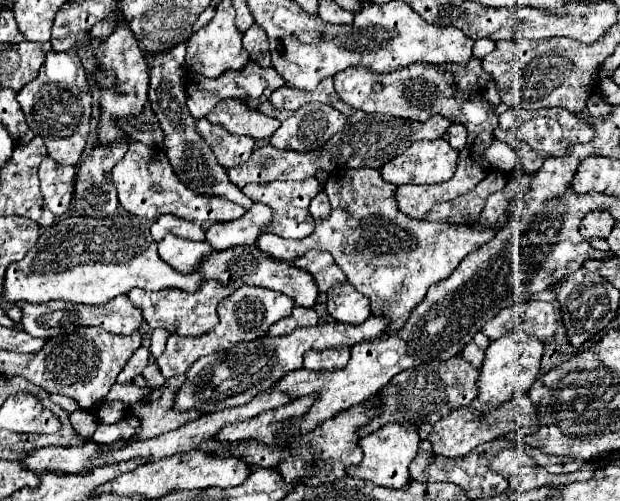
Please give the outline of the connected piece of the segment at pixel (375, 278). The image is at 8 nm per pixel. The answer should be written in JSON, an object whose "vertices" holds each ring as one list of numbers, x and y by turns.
{"vertices":[[343,169,343,171,335,171,335,175,329,175,327,183,325,183,325,193,331,201,331,217,325,221,317,221,315,231,311,233,311,237,307,239,283,239,277,235,261,235,259,237,259,249,265,251,267,255,281,259,281,261,295,261,295,257,311,251,311,249,319,249,319,251,329,251,335,259,335,263,341,267,341,271,345,273,347,281,353,283,353,287,357,291,361,291,365,297,371,299,371,309,373,313,381,313,387,315,391,319,387,331,391,335,397,333,397,329,403,327,403,323,407,321,411,309,423,301,427,289,449,277,453,273,453,269,461,263,461,259,469,253,473,253,475,249,479,249,481,245,485,245,499,227,503,227,503,223,507,221,507,217,503,217,497,225,493,227,475,227,475,225,447,225,447,223,433,223,433,221,417,221,405,213,401,213,401,209,395,203,395,191,397,185,385,181,381,177,379,169]]}

